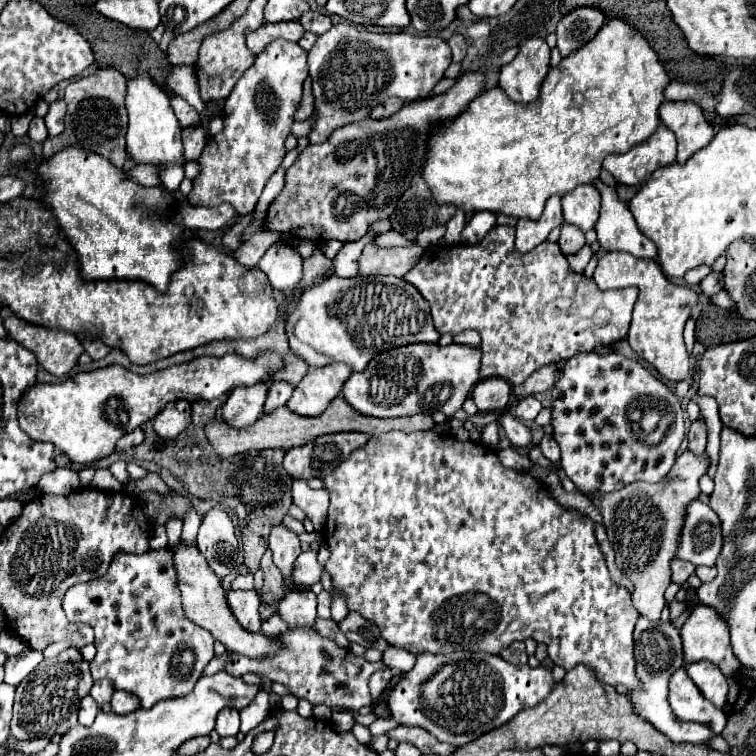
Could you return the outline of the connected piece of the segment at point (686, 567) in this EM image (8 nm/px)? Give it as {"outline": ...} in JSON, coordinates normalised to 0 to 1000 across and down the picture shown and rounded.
{"outline":[[[889,738],[886,751],[889,751],[889,770],[894,770],[894,772],[905,772],[910,767],[910,762],[921,754],[921,749],[915,749],[913,743],[905,743],[899,738]]]}

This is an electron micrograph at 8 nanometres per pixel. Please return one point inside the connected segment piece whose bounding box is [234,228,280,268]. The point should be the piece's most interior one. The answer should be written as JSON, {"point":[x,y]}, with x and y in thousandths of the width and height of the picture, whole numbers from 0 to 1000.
{"point":[335,329]}

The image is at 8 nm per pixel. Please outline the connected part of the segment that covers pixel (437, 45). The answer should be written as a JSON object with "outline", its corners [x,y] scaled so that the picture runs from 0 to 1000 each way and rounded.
{"outline":[[[442,32],[421,48],[407,69],[413,122],[418,130],[415,146],[421,148],[421,161],[407,180],[410,190],[429,188],[455,164],[487,156],[487,146],[516,127],[526,127],[534,135],[563,130],[595,82],[595,61],[585,50],[548,48],[540,42],[492,45],[466,32]]]}

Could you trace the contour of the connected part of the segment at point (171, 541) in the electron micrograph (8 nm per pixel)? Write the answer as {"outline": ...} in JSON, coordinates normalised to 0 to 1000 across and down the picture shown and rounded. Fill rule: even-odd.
{"outline":[[[228,685],[228,688],[220,693],[220,701],[222,701],[222,725],[230,728],[230,725],[233,725],[233,717],[238,714],[238,706],[241,706],[241,688]]]}

